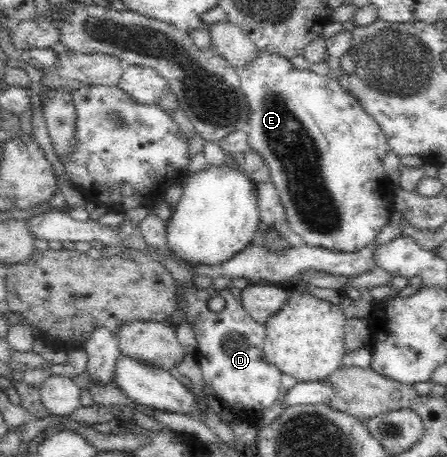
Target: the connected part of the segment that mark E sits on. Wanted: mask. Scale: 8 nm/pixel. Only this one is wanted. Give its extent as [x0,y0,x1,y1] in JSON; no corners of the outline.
[238,51,396,253]

